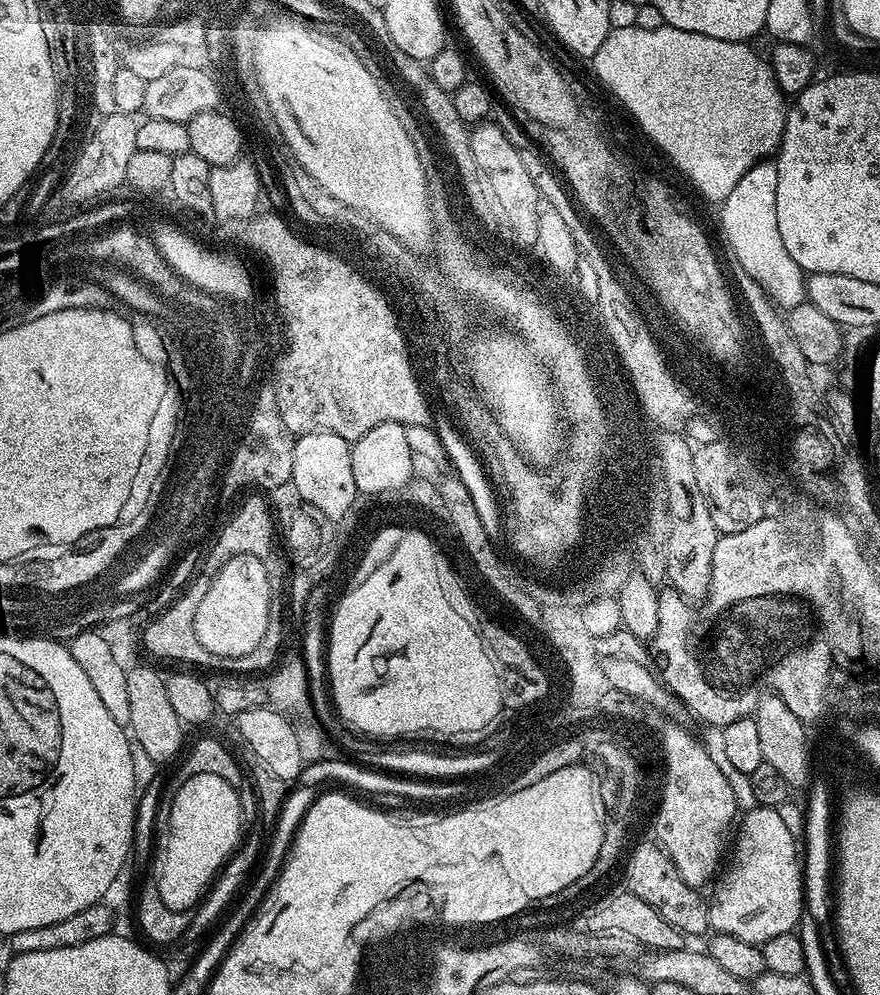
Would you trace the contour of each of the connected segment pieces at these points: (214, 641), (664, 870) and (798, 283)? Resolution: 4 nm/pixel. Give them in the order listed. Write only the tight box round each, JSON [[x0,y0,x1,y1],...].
[[194,553,273,656],[625,840,709,936],[720,160,807,312]]

